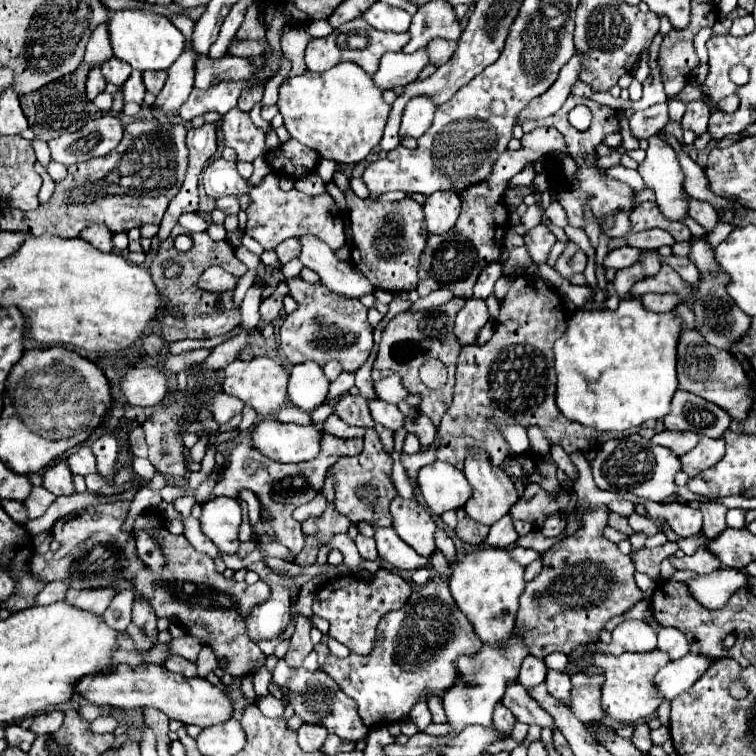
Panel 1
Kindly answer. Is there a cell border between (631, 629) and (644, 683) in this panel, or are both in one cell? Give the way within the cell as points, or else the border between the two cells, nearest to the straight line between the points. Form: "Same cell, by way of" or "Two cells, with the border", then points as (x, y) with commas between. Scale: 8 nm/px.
Two cells, with the border (591, 653), (620, 655), (626, 652), (631, 652), (643, 654), (650, 653), (658, 649)

